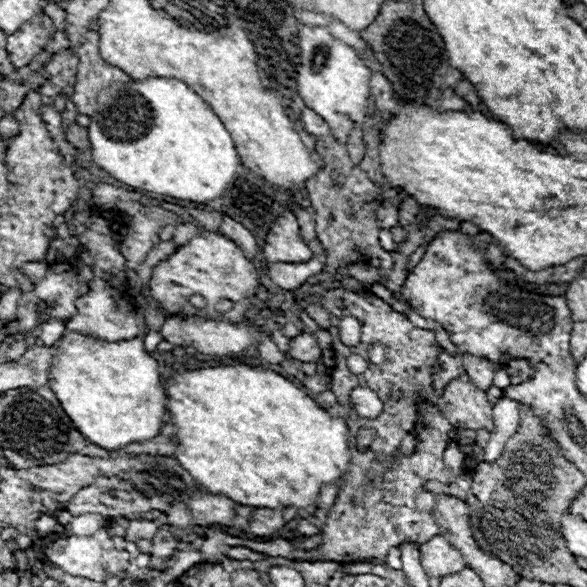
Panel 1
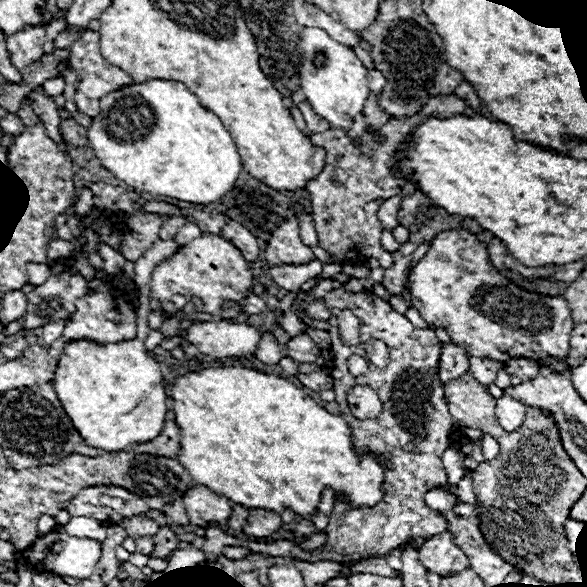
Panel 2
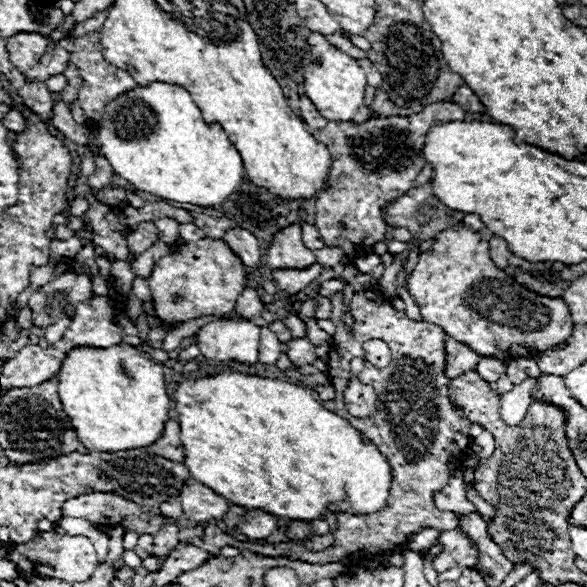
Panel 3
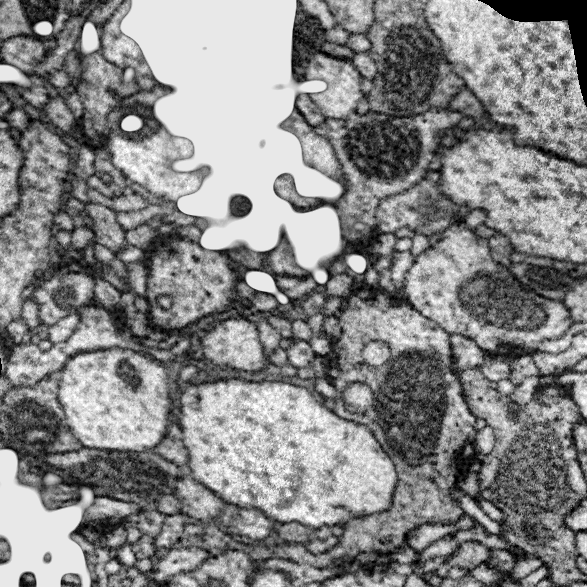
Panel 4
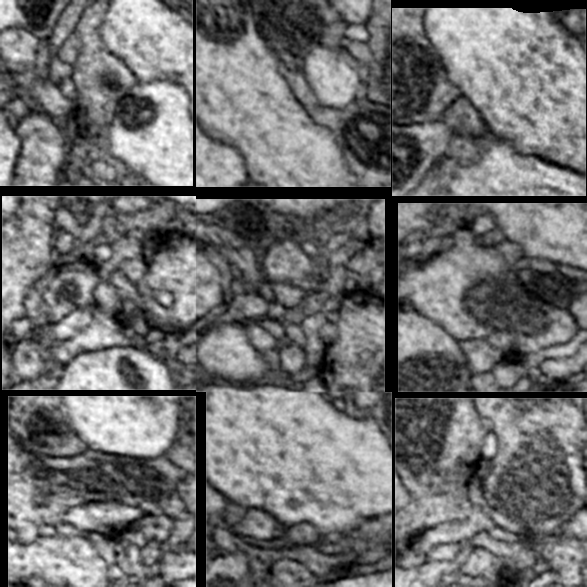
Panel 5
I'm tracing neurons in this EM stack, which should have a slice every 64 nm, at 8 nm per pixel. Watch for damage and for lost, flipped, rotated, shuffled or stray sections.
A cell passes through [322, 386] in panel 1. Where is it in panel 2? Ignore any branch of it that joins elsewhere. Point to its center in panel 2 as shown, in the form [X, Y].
[321, 380]

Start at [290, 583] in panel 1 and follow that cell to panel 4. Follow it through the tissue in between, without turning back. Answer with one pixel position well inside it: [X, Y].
[269, 584]

